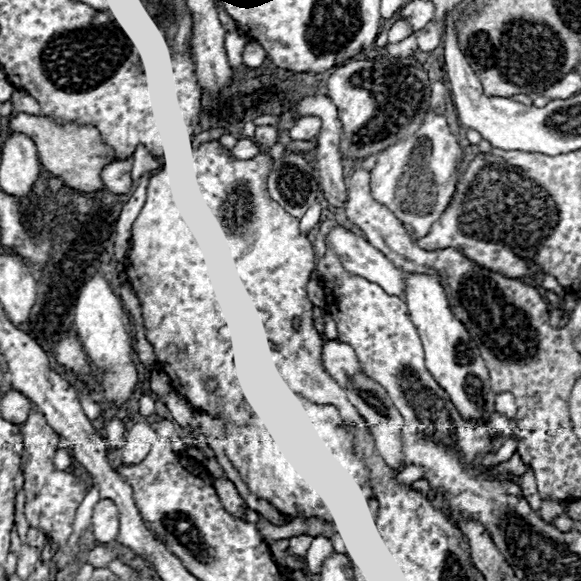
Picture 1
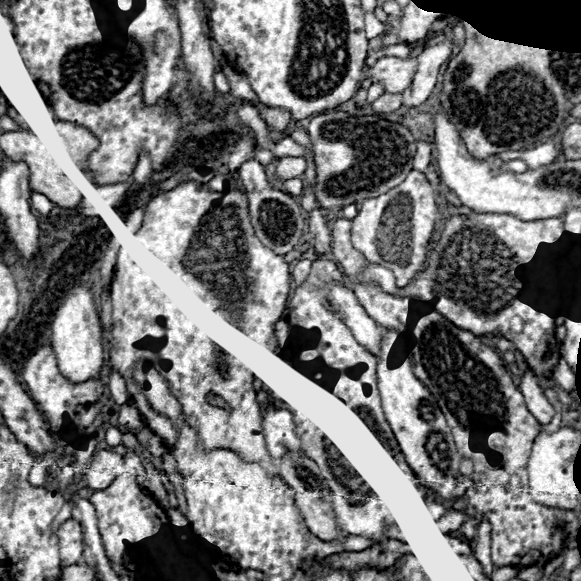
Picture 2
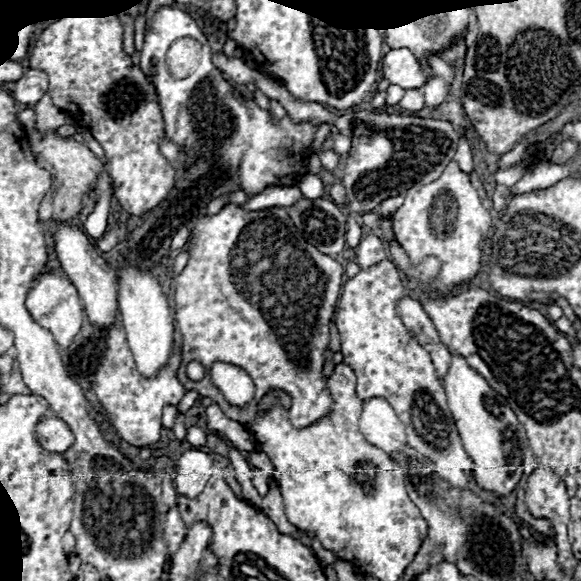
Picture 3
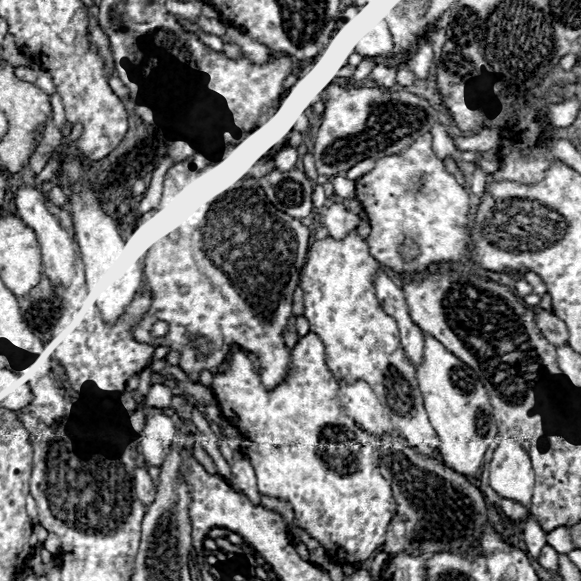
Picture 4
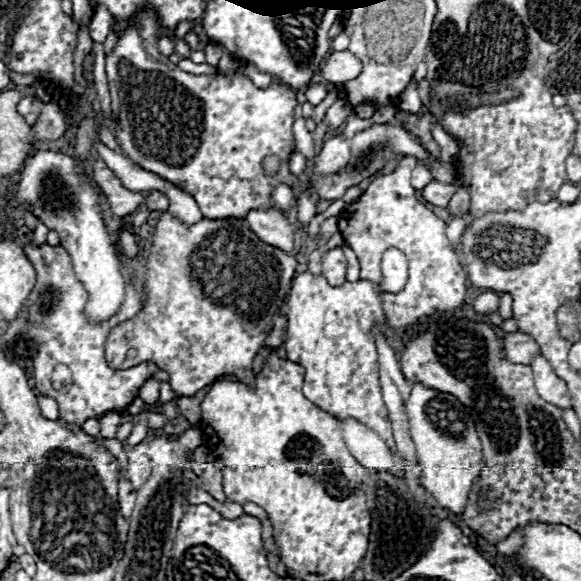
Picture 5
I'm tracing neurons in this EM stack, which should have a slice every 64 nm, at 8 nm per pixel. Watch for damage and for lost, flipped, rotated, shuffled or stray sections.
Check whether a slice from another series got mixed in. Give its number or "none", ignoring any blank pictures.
none

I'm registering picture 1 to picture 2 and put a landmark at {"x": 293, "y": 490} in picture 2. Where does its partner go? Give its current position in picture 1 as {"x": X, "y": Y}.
{"x": 368, "y": 422}

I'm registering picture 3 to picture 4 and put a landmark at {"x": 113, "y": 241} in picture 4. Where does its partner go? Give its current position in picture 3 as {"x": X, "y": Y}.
{"x": 154, "y": 289}

